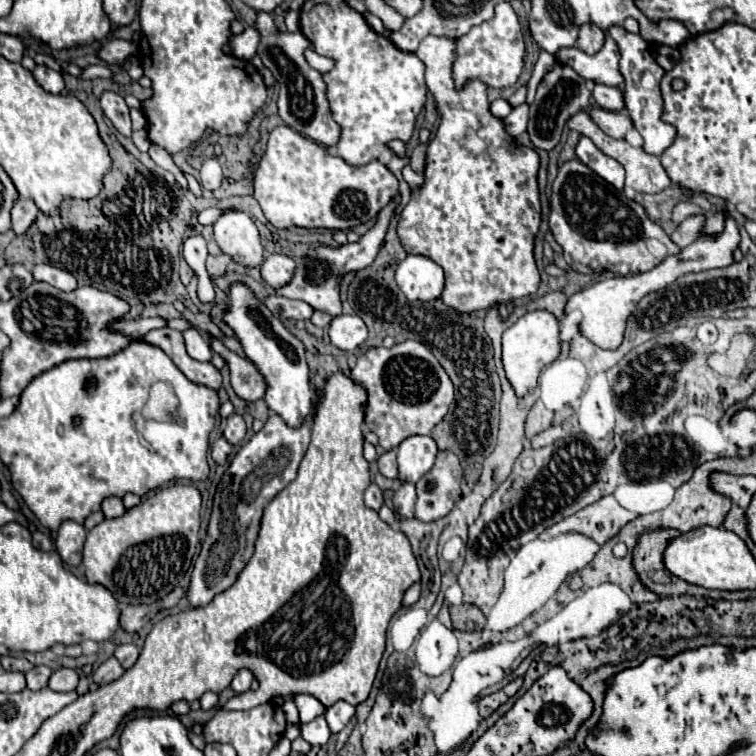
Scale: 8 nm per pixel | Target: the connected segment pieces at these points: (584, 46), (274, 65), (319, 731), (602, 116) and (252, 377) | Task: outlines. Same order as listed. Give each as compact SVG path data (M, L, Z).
M584 24L580 28L580 36L578 36L576 46L580 50L584 50L586 54L596 54L602 48L604 40L606 40L604 30L600 30L598 26L592 26L592 24Z
M258 12L256 14L256 24L254 28L260 32L260 42L256 54L260 56L262 64L272 72L274 80L280 86L280 96L278 96L278 116L296 132L304 134L306 138L330 146L336 144L340 138L340 126L332 120L328 100L324 96L324 82L318 70L310 68L304 60L304 50L310 46L310 42L304 38L302 32L280 32L268 12Z
M314 718L314 722L308 722L308 724L302 724L302 738L306 742L310 742L312 746L322 746L328 742L328 736L330 736L330 730L328 730L328 722L326 718Z
M590 106L586 112L594 118L594 124L598 124L612 138L624 138L626 130L632 128L632 120L626 112L612 112L596 106Z
M210 336L210 342L212 342L212 350L218 352L224 358L224 362L228 364L228 368L230 368L234 392L246 402L260 400L264 396L266 386L264 386L264 380L262 380L258 368L248 358L240 358L232 350L228 350L220 340Z

